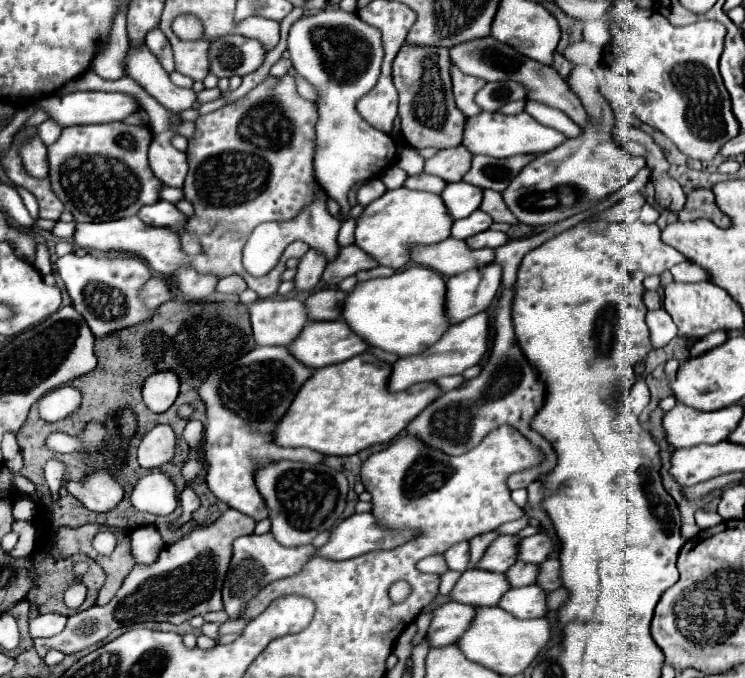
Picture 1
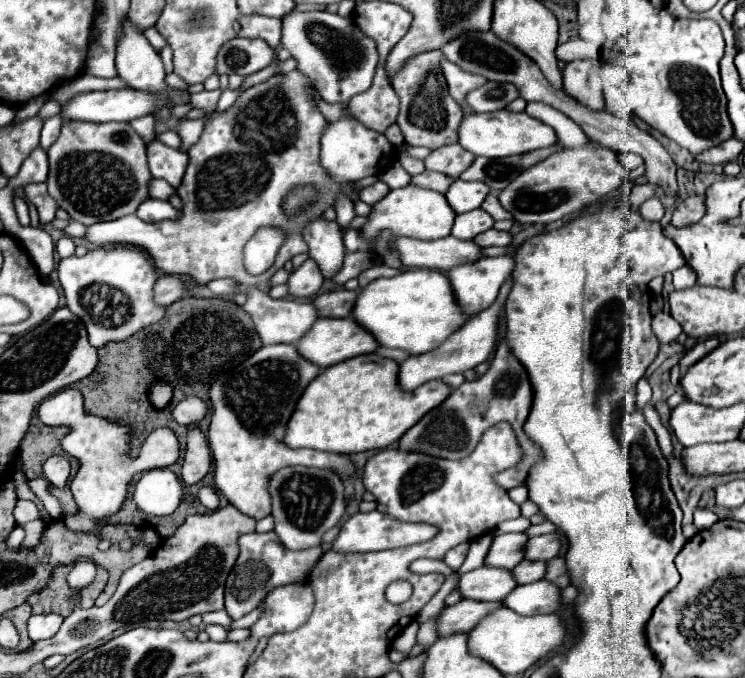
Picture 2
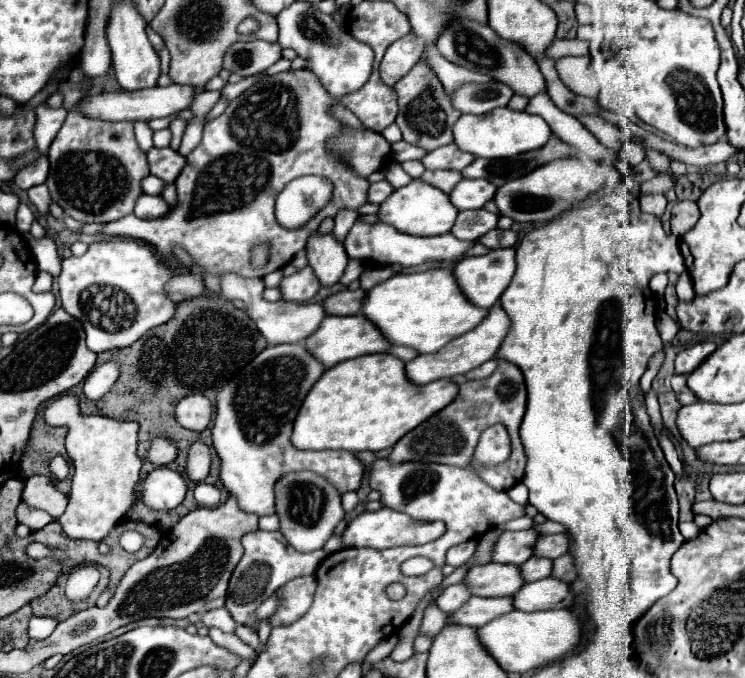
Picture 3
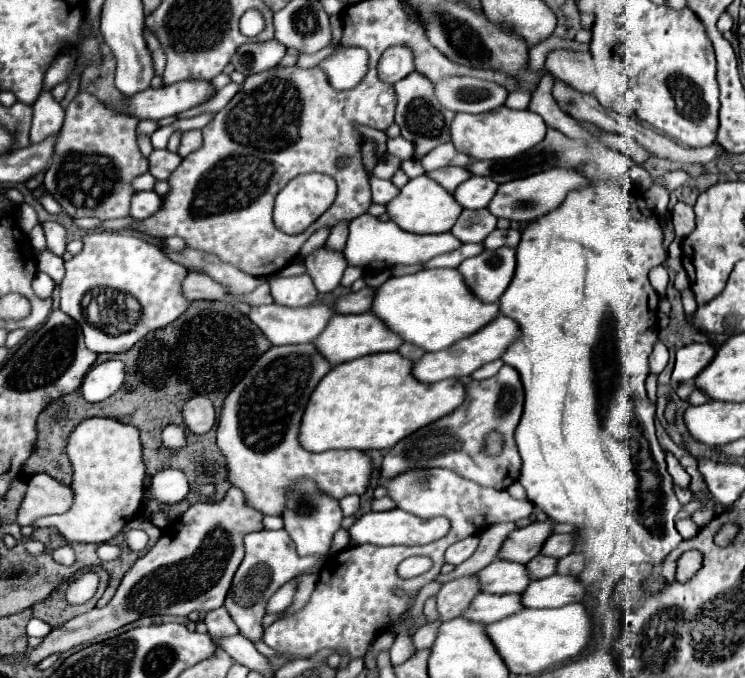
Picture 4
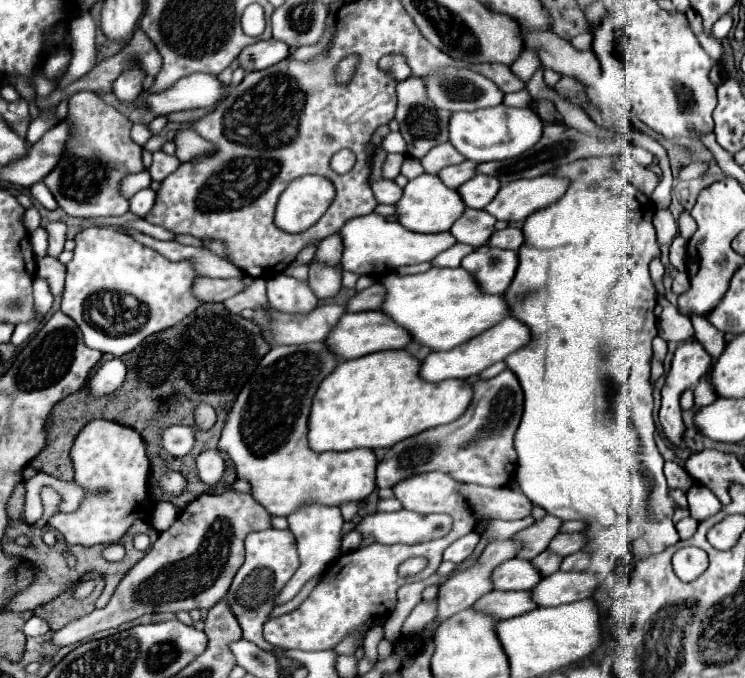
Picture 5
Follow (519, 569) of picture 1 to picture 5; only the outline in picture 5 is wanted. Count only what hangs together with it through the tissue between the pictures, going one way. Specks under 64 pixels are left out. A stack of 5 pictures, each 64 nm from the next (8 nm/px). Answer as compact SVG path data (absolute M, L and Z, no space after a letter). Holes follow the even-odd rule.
M542 552L540 556L536 556L532 560L532 566L536 566L536 570L542 574L542 576L550 576L554 572L558 572L560 568L560 562L562 562L562 556L558 554L552 554L552 552Z

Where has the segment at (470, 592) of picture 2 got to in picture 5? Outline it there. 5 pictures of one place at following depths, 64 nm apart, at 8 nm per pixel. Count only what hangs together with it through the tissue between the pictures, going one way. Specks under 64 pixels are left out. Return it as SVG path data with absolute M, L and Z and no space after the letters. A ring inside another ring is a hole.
M512 558L506 560L504 564L500 564L500 568L496 568L496 572L492 572L492 586L496 590L530 590L534 584L540 582L540 574L538 570L520 558Z

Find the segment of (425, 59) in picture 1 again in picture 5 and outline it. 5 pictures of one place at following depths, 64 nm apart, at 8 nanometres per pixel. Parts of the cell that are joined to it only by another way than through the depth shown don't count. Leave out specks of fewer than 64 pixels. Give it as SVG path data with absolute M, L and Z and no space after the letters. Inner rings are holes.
M410 76L396 86L398 92L398 110L396 110L396 122L400 124L400 134L408 142L408 154L412 158L422 158L430 148L448 142L448 120L450 112L448 110L438 110L430 100L428 92L424 88L424 80L418 76Z

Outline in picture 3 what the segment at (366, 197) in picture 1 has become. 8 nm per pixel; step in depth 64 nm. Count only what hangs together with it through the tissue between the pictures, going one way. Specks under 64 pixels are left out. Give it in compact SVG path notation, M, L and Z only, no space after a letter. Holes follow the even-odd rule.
M380 180L380 182L374 182L370 184L368 188L368 202L370 204L382 204L390 194L392 194L392 186L386 182L386 180Z

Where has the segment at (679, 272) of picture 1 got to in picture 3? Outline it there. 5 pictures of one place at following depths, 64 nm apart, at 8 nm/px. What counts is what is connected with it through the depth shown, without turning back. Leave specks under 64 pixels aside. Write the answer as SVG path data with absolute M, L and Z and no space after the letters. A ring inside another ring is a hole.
M682 272L678 276L678 282L676 282L676 292L680 296L680 300L690 300L694 296L694 286L692 286L692 278L688 272Z

